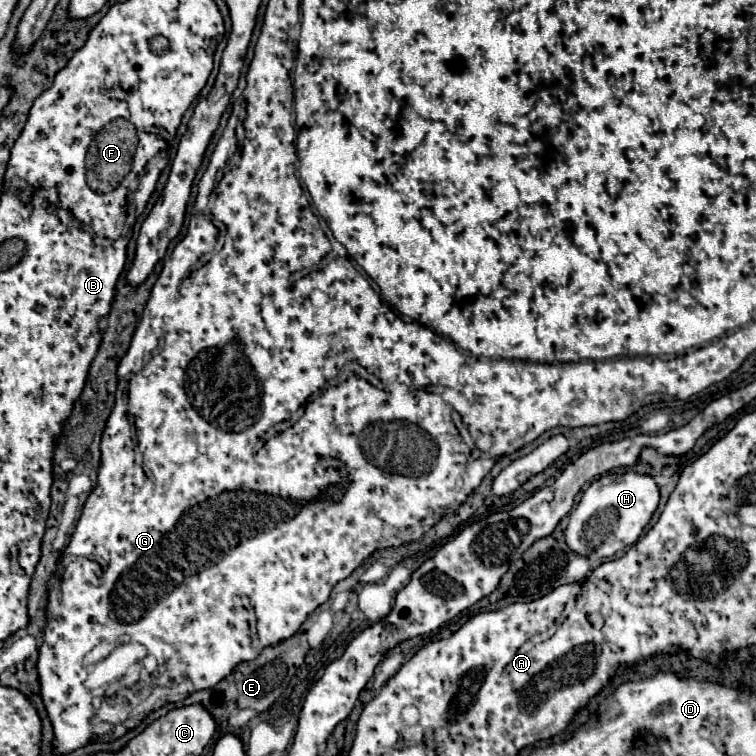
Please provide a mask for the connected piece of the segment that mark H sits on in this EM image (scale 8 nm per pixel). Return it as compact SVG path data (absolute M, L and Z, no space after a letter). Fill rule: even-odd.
M625 472L621 476L609 474L605 480L599 478L589 484L589 488L583 492L579 504L571 512L569 526L565 530L565 540L569 548L581 556L589 556L595 548L595 552L603 558L613 556L623 546L631 546L639 540L643 528L651 520L653 512L659 504L659 486L649 474L637 474L637 472ZM607 516L613 516L613 522L607 520ZM599 526L599 538L595 538L595 530Z

